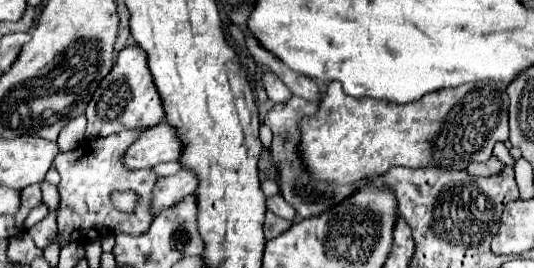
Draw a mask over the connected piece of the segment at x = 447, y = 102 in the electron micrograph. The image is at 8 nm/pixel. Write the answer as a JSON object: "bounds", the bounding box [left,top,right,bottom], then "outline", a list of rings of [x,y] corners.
{"bounds":[300,81,508,185],"outline":[[[332,81],[328,85],[328,93],[324,95],[318,111],[304,119],[300,123],[300,131],[302,131],[302,145],[300,145],[300,151],[302,151],[302,159],[306,161],[310,173],[314,173],[316,179],[320,181],[334,181],[338,185],[348,185],[348,183],[360,183],[362,179],[368,179],[368,177],[380,177],[384,175],[390,167],[430,167],[430,165],[438,165],[438,167],[444,167],[444,169],[454,169],[454,171],[462,171],[466,169],[470,163],[478,161],[478,163],[486,163],[488,157],[492,155],[492,149],[494,145],[500,141],[504,143],[508,139],[508,95],[506,95],[506,87],[504,85],[498,85],[496,81],[476,81],[476,83],[470,83],[470,85],[460,85],[458,89],[442,89],[442,91],[434,91],[434,93],[428,93],[426,97],[422,97],[422,101],[414,101],[410,105],[390,105],[388,101],[374,101],[374,99],[356,99],[356,97],[350,97],[342,91],[342,85],[338,81]]]}

